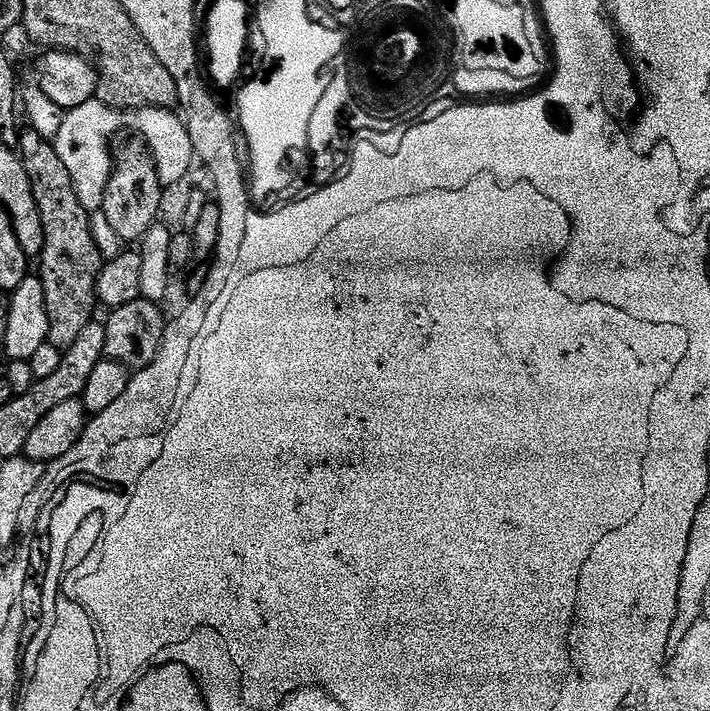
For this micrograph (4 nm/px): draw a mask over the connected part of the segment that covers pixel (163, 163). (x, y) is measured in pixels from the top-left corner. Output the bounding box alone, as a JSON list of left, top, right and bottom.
[54,98,197,214]

